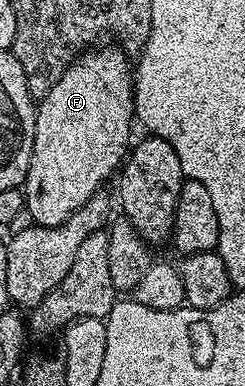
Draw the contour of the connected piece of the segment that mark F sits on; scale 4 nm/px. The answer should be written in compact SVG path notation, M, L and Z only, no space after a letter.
M97 46L95 49L89 49L75 59L66 69L66 73L62 73L62 77L58 77L58 81L45 93L39 100L36 108L36 124L34 125L34 149L30 157L30 169L24 178L24 206L31 217L33 224L38 227L57 227L62 225L69 219L78 209L82 209L82 205L86 205L86 201L90 201L101 190L100 187L108 178L115 176L119 172L129 150L130 142L128 138L132 135L132 123L134 127L134 67L130 62L129 56L125 54L119 46L112 47Z

